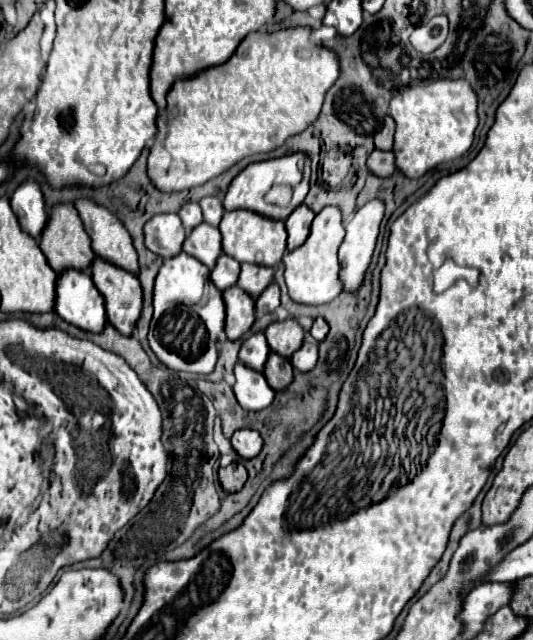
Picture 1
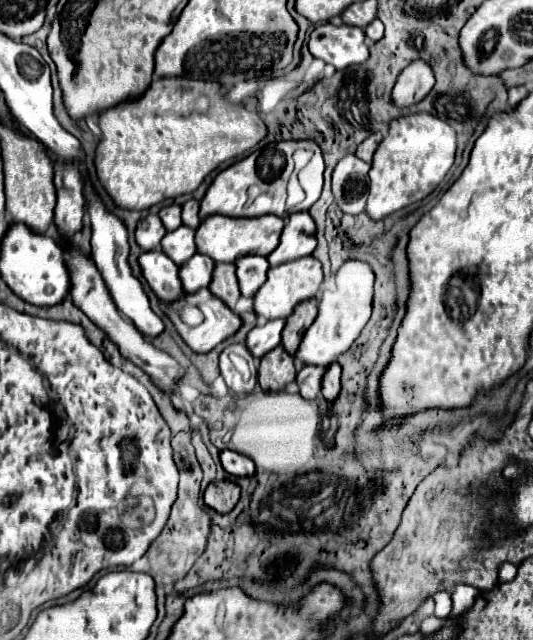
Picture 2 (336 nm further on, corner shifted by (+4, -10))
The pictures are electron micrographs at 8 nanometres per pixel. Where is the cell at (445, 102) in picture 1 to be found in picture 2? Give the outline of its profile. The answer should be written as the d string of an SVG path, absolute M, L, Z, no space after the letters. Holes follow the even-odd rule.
M426 112L408 114L392 120L388 136L380 142L374 152L370 176L370 194L366 214L370 220L384 220L390 214L426 198L446 176L454 164L456 154L456 132L452 126Z

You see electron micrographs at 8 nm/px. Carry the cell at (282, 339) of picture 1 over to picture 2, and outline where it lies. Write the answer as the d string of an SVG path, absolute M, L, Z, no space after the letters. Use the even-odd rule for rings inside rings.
M310 298L302 304L298 304L294 308L294 312L286 318L286 326L282 332L282 344L284 348L288 348L288 354L296 354L296 348L306 332L306 328L310 328L312 320L316 318L316 298Z

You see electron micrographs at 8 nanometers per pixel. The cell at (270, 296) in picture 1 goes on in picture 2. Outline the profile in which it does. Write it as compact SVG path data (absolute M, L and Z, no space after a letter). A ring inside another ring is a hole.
M244 256L236 260L236 276L242 296L252 298L252 292L256 292L256 288L264 284L268 268L270 264L264 256Z

